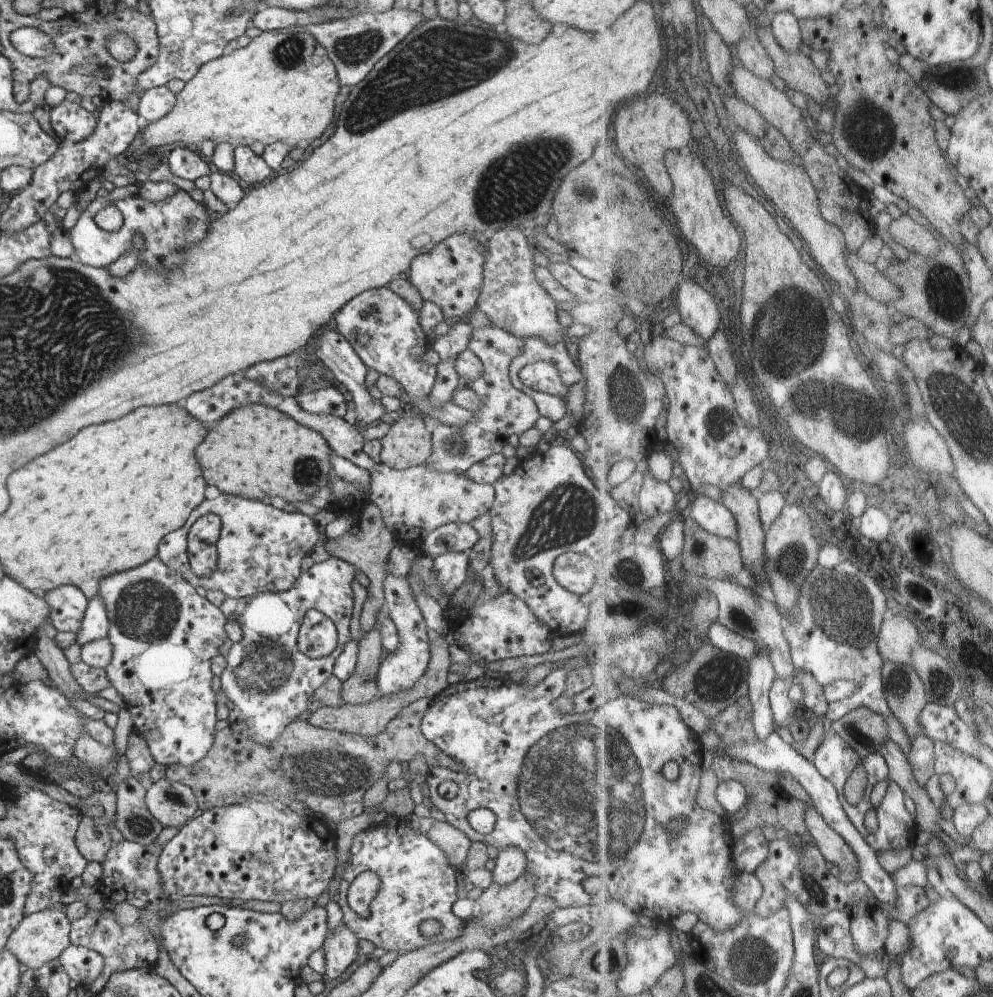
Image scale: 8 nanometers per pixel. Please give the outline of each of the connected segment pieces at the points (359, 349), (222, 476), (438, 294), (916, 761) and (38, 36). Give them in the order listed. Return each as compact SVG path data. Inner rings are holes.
M386 286L365 291L352 298L334 314L338 333L342 334L368 369L394 378L405 391L406 400L424 401L432 390L437 370L421 360L429 343L414 310L413 300L391 292Z
M248 404L228 412L218 426L209 428L204 442L196 446L194 452L207 485L216 486L222 493L244 496L244 499L256 498L262 502L267 502L274 496L289 503L309 502L316 490L328 485L328 474L333 471L333 451L320 432L302 426L288 414L264 404Z
M468 233L453 234L410 264L410 283L415 295L421 296L423 301L437 304L446 321L456 322L467 319L469 312L476 308L483 283L484 264L484 246L470 238Z
M926 734L918 735L914 738L914 748L908 758L912 758L912 766L916 772L919 781L926 786L930 778L937 772L938 751L936 749L937 741Z
M22 27L15 30L11 35L11 45L20 54L29 57L45 59L54 52L52 38L43 30L36 30L36 27Z

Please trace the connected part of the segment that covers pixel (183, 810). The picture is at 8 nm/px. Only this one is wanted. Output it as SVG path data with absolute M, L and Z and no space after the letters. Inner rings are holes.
M162 778L146 790L146 806L156 821L164 827L180 829L198 810L198 795L180 782Z

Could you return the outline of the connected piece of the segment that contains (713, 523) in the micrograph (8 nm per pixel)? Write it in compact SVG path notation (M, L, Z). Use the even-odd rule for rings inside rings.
M709 497L693 498L687 515L692 515L704 528L714 534L737 541L741 538L738 517L722 500L716 501Z

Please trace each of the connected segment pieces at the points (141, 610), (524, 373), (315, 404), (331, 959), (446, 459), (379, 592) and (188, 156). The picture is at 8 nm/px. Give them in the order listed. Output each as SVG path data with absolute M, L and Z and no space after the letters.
M157 557L142 566L102 578L97 596L102 598L110 622L108 638L113 654L107 676L111 686L124 697L135 732L146 740L155 763L168 769L194 766L205 758L214 742L217 711L210 660L226 642L224 626L228 619L218 606L200 596L182 574Z
M538 361L524 366L519 372L520 380L541 393L569 398L570 386L564 384L557 368L552 363Z
M325 387L319 391L298 394L294 397L300 409L308 414L343 417L347 412L343 390L336 387Z
M344 923L327 934L323 948L326 956L325 976L329 981L340 978L342 973L360 957L358 941L356 934L353 934Z
M473 327L469 348L483 364L482 376L472 384L473 389L483 400L482 406L473 412L474 420L464 428L438 425L431 434L432 454L426 466L442 472L465 473L473 464L487 456L500 453L507 438L520 435L534 427L541 415L534 399L518 390L511 381L509 364L520 354L525 340L500 327Z
M372 502L365 503L362 515L365 519L365 526L358 536L353 536L350 532L338 538L331 538L326 541L326 550L337 559L350 562L359 571L362 571L370 580L368 599L365 601L360 616L362 631L370 632L376 625L378 612L385 609L384 580L386 577L386 566L392 548L398 543L390 530L386 527L380 509Z
M174 148L168 156L168 165L174 176L194 181L211 175L208 162L204 162L201 157L188 148Z

